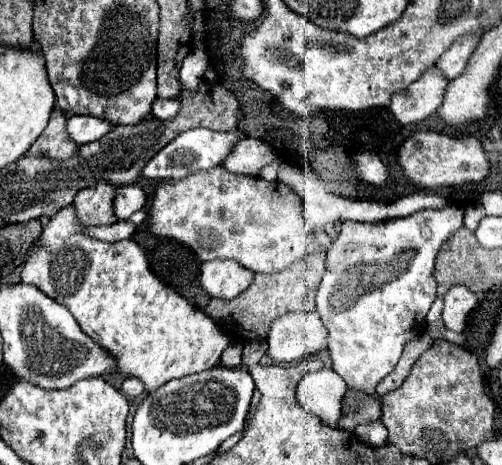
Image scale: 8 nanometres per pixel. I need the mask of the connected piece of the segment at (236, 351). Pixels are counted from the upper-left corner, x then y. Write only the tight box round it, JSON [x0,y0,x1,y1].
[220,342,242,368]

